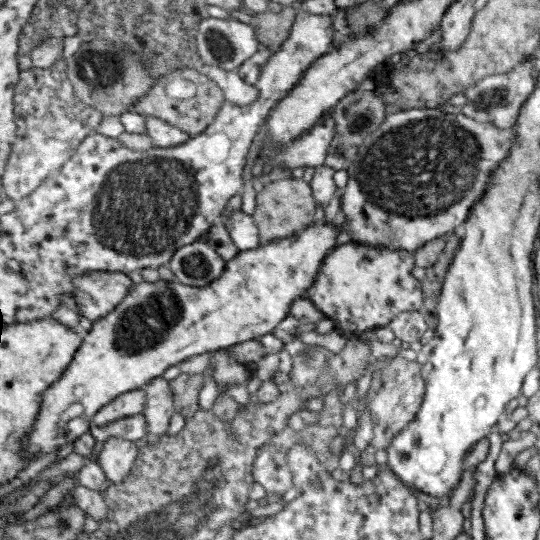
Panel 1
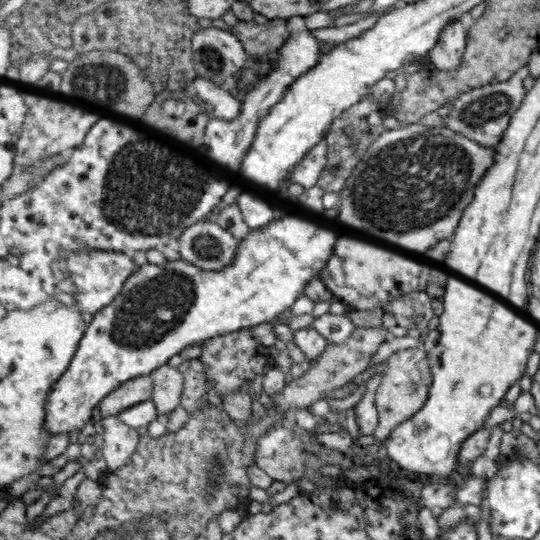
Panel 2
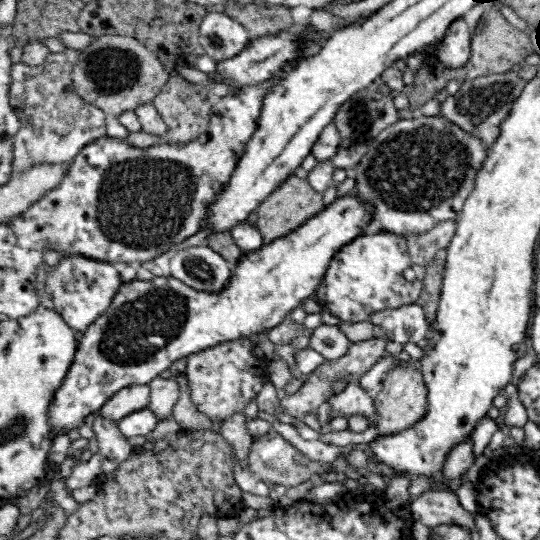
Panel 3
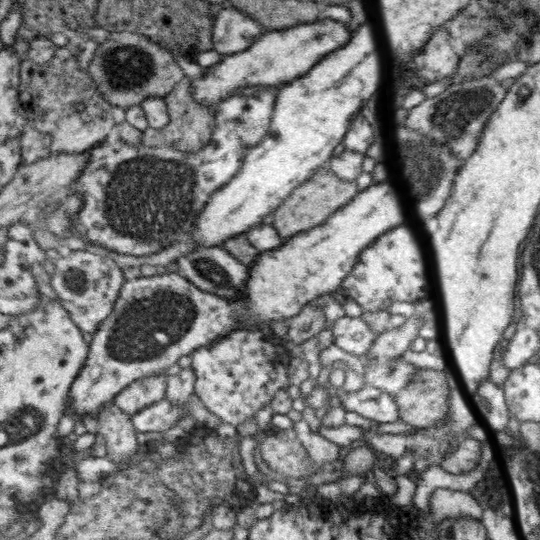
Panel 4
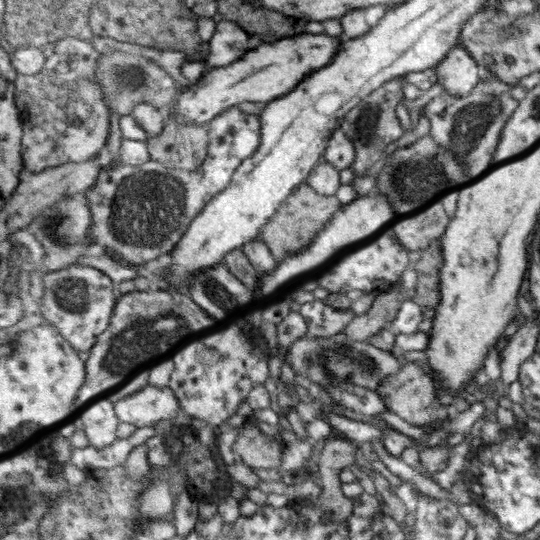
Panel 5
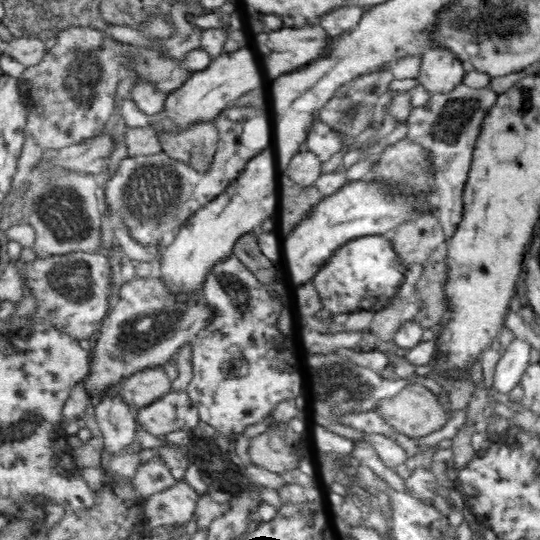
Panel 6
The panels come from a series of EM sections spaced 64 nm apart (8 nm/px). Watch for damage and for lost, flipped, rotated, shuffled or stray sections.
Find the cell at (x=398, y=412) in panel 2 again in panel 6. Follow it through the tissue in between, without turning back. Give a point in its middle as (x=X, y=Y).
(x=416, y=413)

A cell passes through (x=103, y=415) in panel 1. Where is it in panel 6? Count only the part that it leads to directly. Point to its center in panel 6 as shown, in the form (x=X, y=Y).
(x=152, y=384)

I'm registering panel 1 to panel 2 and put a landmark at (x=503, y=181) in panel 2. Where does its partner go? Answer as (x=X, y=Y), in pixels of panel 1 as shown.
(x=507, y=172)

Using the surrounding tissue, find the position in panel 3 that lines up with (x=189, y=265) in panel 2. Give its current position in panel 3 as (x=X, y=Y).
(x=180, y=283)

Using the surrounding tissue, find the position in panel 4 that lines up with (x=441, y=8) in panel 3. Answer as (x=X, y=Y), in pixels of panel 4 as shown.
(x=423, y=13)

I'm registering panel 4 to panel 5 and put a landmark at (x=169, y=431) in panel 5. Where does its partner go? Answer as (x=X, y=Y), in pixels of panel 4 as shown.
(x=190, y=436)

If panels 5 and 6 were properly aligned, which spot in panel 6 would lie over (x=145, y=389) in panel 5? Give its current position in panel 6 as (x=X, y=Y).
(x=164, y=398)

